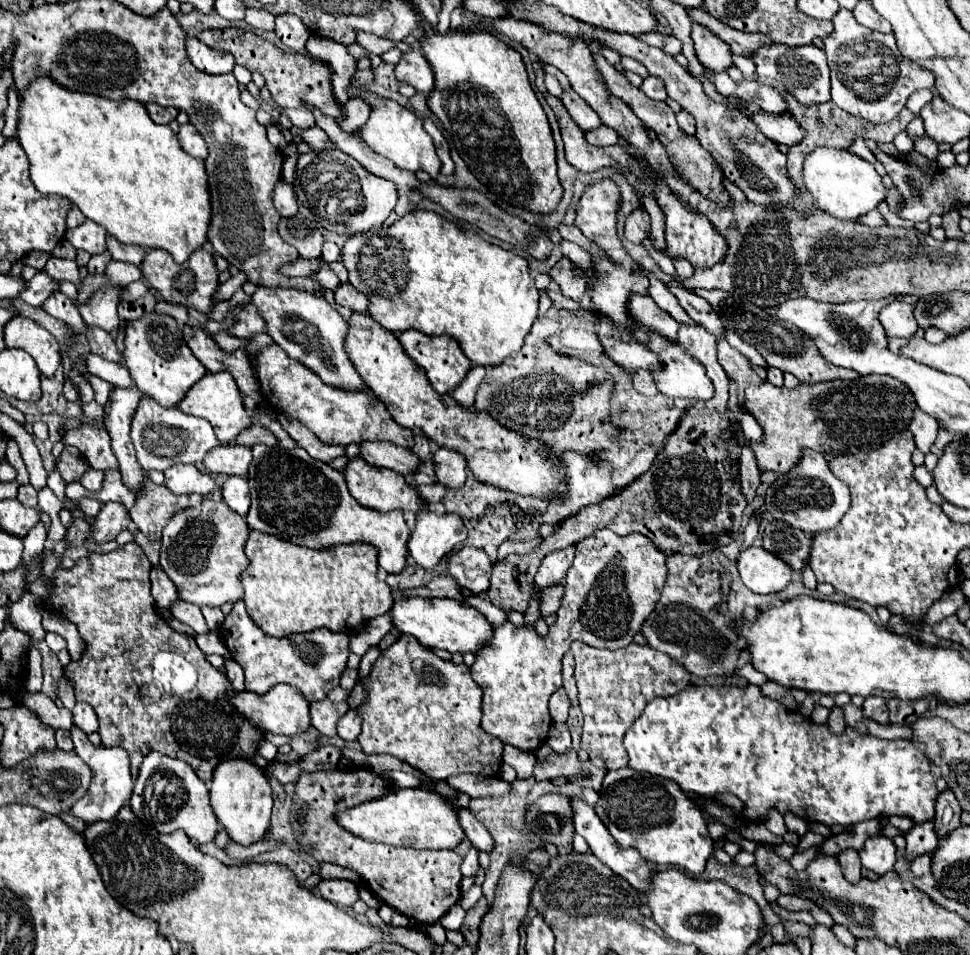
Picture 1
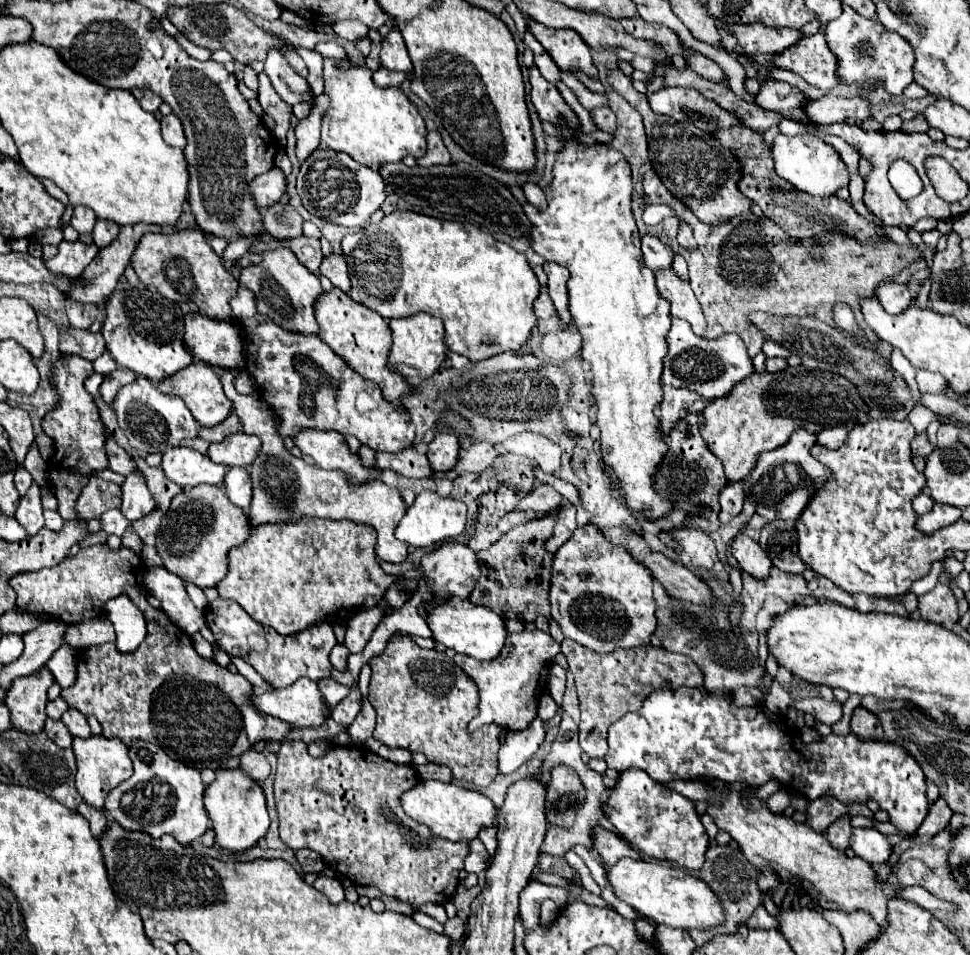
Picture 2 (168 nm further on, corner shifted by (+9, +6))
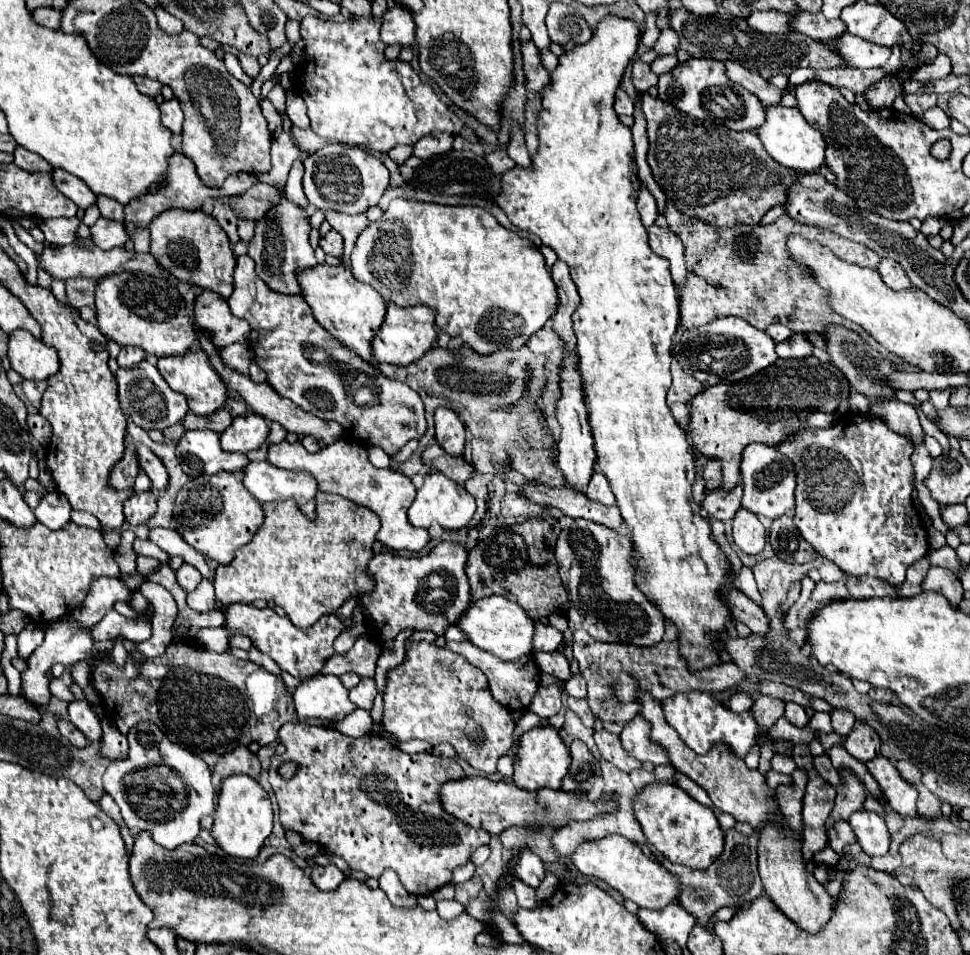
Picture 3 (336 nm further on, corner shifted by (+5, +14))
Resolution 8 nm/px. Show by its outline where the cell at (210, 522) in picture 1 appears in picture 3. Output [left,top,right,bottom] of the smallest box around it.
[174,472,264,564]

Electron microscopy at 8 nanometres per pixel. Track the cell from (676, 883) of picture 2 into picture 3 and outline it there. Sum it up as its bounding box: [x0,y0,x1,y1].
[572,834,682,910]

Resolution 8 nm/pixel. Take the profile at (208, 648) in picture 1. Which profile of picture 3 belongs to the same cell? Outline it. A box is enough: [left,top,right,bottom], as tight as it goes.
[176,564,202,594]

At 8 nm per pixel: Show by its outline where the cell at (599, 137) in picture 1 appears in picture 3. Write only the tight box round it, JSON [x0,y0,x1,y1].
[614,88,634,116]

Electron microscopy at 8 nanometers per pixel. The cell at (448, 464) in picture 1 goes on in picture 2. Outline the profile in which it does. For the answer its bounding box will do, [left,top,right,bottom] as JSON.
[428,432,460,472]

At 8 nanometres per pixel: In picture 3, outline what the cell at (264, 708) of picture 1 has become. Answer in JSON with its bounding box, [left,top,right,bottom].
[290,674,356,720]

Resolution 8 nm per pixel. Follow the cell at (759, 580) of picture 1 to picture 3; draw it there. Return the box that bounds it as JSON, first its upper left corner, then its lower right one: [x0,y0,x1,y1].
[732,508,766,554]

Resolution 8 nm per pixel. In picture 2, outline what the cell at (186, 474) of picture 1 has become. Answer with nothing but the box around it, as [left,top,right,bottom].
[162,446,226,488]

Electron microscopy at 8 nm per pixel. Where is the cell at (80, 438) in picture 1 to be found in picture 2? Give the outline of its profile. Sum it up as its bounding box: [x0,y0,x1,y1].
[106,436,138,476]

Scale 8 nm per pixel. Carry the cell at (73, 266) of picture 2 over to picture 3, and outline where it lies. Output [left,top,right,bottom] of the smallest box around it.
[90,218,128,250]

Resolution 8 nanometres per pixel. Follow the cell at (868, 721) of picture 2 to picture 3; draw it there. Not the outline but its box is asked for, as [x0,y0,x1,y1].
[844,722,882,762]

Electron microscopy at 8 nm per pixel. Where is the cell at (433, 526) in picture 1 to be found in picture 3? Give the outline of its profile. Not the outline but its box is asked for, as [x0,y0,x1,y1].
[408,470,476,530]

